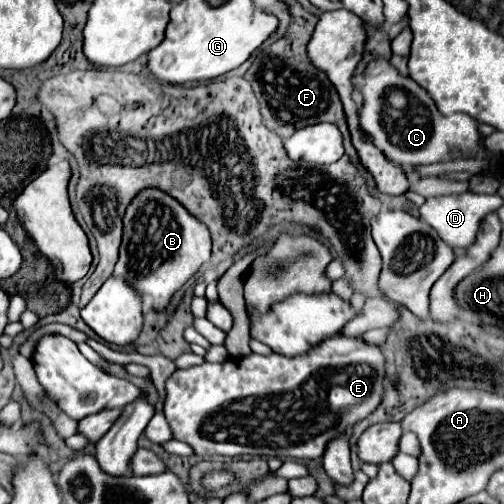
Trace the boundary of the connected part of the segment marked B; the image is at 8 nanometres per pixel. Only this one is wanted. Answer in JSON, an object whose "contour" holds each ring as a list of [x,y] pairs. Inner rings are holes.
{"contour":[[[144,189],[130,203],[124,215],[124,237],[114,273],[142,295],[146,309],[164,311],[172,301],[174,293],[184,287],[184,283],[192,275],[196,275],[196,271],[208,259],[208,227],[192,217],[176,199],[158,189]]]}

